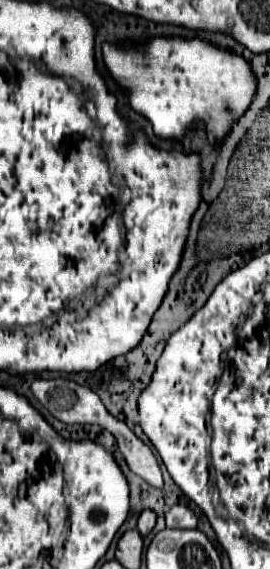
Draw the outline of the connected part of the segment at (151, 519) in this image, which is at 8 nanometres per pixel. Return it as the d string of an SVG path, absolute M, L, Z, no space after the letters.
M144 510L144 512L140 514L140 518L138 518L138 532L140 532L142 536L148 536L148 534L152 532L154 524L156 524L156 514L154 514L152 510Z

